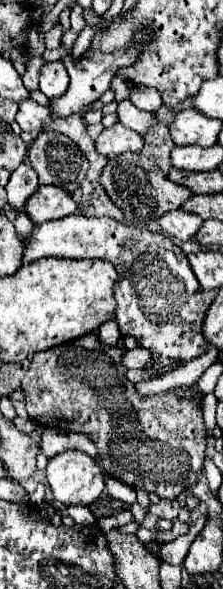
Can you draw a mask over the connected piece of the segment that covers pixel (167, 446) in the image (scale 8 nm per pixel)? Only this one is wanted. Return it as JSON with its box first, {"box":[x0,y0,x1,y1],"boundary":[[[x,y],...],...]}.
{"box":[21,342,207,500],"boundary":[[[73,342],[55,346],[53,350],[37,352],[21,382],[21,388],[25,390],[25,408],[29,418],[43,426],[87,434],[99,448],[99,464],[103,472],[133,488],[145,488],[147,492],[157,492],[165,500],[175,500],[177,494],[195,484],[197,474],[203,468],[207,428],[203,424],[201,406],[193,400],[179,400],[171,392],[141,396],[123,376],[123,354],[125,350],[121,348],[97,346],[95,350],[87,350]]]}

